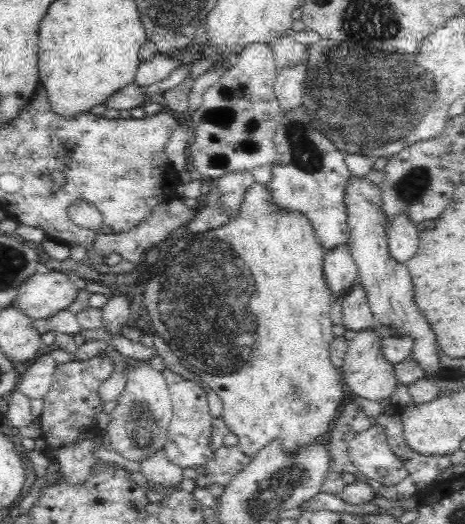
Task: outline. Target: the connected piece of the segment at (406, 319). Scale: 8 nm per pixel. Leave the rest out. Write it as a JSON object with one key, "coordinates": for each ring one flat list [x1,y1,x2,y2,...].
{"coordinates":[[350,173,344,188,344,203,347,213,348,249,357,265,357,282,365,291,375,323,390,325,397,329,396,337,411,336,415,340,413,355,428,375,438,377,442,369,435,349,436,336,433,336,427,322,417,314,413,302,413,284,405,264,390,255,388,247,387,213,381,209,381,187,367,177]]}

